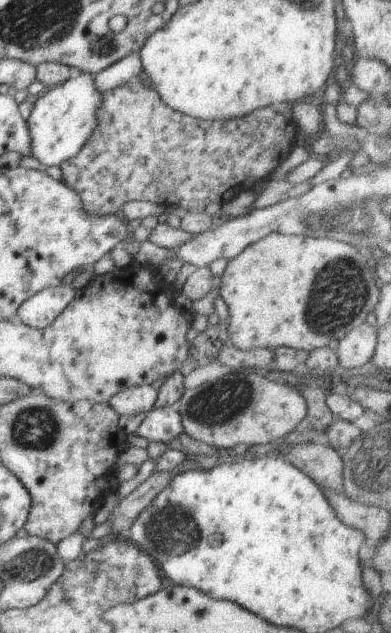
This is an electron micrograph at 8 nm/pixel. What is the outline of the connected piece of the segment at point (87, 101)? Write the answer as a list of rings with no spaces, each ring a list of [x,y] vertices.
[[[75,71],[64,84],[46,90],[46,94],[33,104],[26,124],[30,133],[30,156],[41,163],[41,168],[61,166],[85,147],[96,126],[96,112],[102,103],[101,93],[94,84],[93,75]]]

